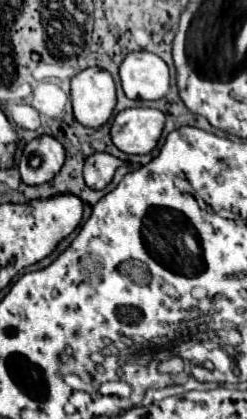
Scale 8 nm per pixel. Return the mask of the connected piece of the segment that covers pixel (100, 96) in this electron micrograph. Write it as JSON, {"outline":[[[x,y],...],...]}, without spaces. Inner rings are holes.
{"outline":[[[89,67],[71,79],[75,119],[85,127],[101,127],[113,115],[117,93],[109,71]]]}

